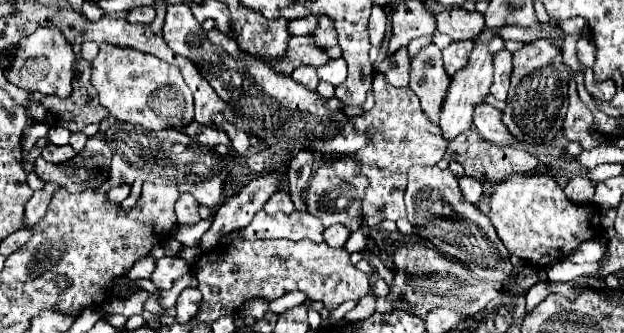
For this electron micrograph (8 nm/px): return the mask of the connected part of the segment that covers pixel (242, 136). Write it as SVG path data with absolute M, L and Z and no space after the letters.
M215 114L215 122L219 122L219 124L225 128L225 134L231 138L231 144L233 144L233 148L235 148L239 154L249 148L249 136L247 136L243 130L239 130L237 126L225 122L221 114Z

